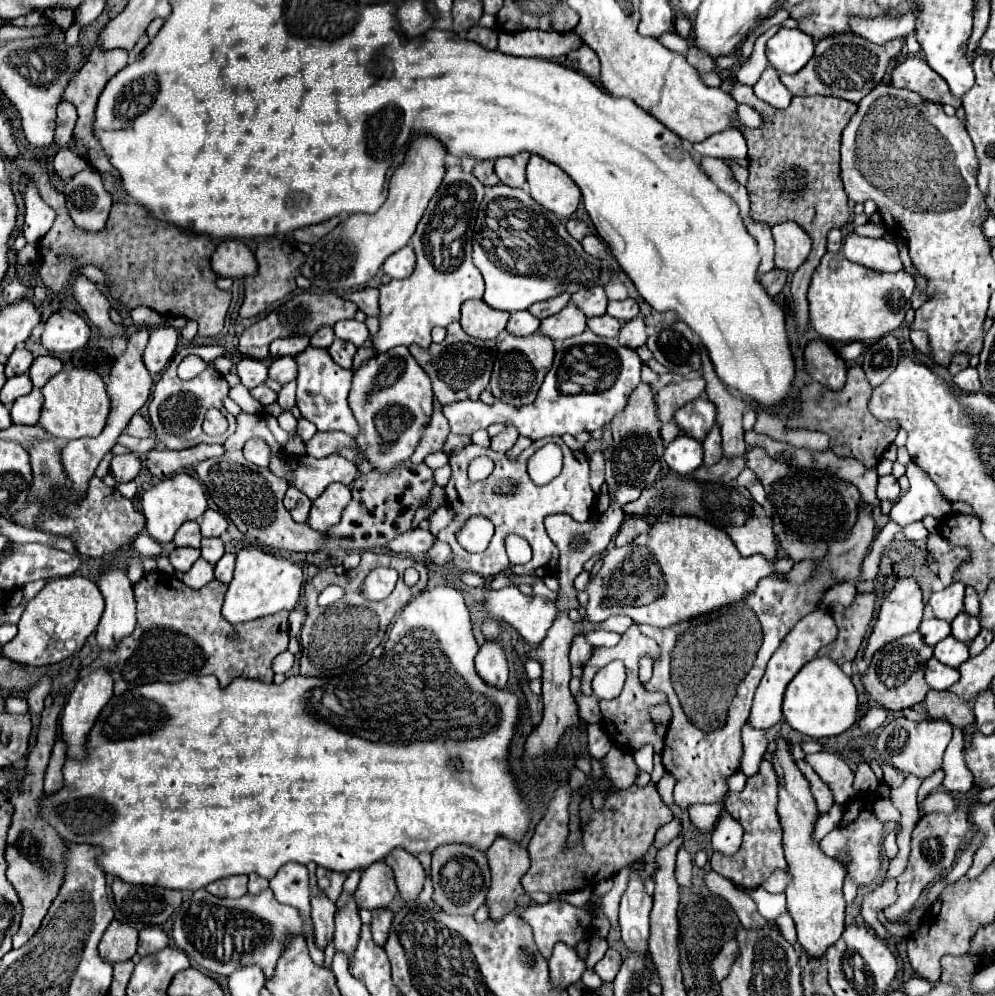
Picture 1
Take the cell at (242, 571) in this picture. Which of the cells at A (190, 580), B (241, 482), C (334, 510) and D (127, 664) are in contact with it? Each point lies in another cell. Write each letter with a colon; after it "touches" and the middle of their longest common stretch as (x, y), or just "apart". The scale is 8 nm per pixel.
A: apart
B: touches (265, 548)
C: apart
D: touches (249, 620)

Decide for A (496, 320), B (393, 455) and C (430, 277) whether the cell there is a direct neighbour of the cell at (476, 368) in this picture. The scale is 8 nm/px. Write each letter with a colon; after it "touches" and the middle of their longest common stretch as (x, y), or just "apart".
A: touches (471, 336)
B: touches (423, 371)
C: touches (420, 345)

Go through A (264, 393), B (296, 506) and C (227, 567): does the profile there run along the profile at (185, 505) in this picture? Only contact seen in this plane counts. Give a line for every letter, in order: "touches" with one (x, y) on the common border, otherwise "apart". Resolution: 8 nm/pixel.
A: apart
B: apart
C: apart

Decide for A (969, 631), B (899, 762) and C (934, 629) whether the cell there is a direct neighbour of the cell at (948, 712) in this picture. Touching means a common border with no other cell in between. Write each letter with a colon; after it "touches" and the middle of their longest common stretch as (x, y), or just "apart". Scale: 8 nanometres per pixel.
A: apart
B: touches (946, 720)
C: apart

